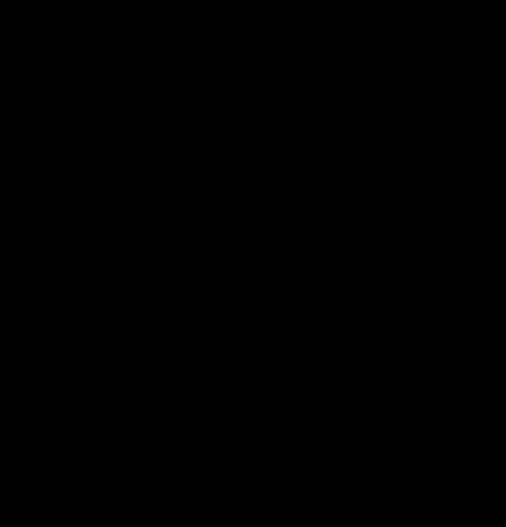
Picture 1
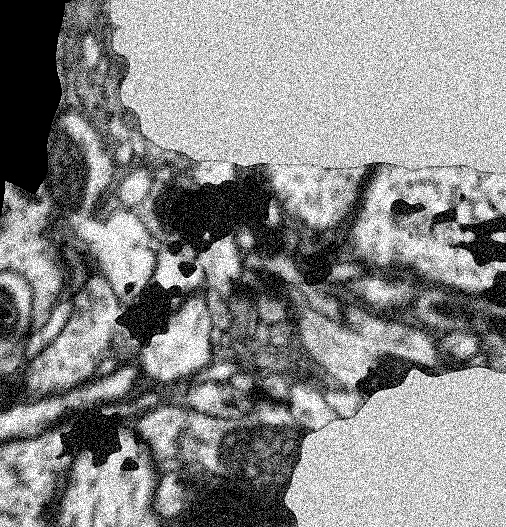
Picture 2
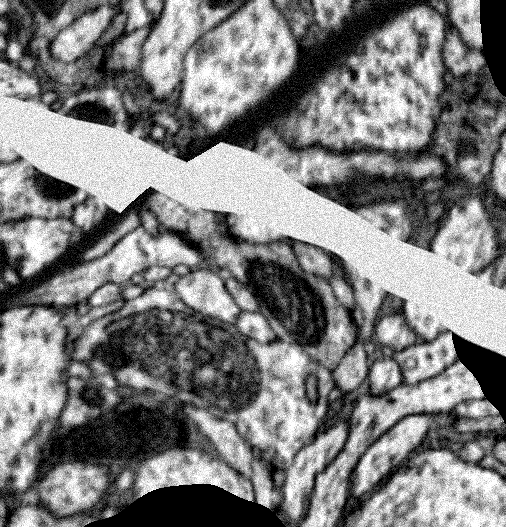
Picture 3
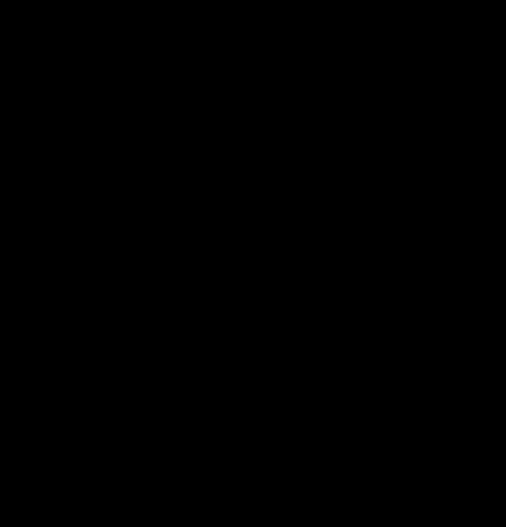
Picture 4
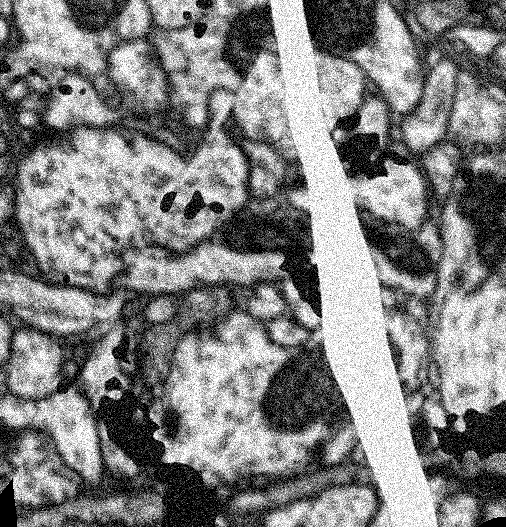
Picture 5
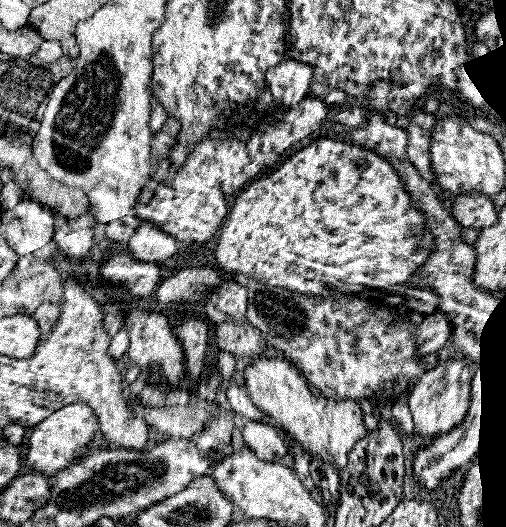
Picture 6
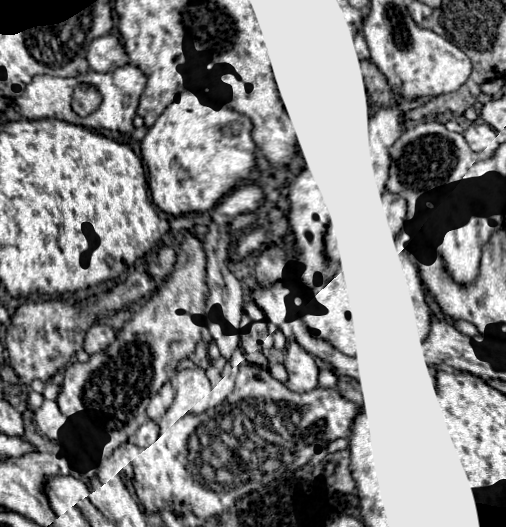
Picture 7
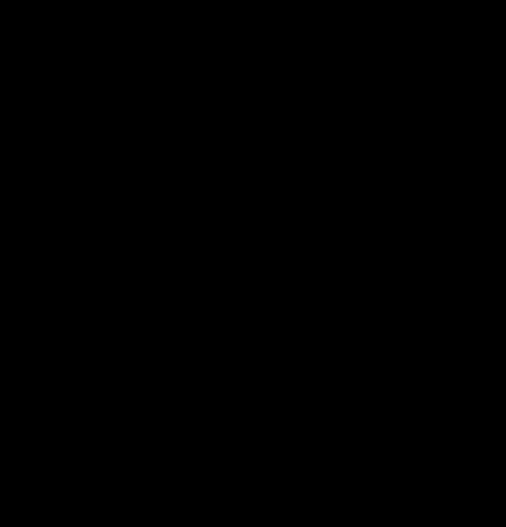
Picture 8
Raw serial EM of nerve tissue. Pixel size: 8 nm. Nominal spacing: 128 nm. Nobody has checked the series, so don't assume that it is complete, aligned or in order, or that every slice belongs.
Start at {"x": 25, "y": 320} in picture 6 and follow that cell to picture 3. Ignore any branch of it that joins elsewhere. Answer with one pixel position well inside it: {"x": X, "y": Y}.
{"x": 35, "y": 245}

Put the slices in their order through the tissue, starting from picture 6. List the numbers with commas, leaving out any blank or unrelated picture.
6, 2, 7, 3, 5

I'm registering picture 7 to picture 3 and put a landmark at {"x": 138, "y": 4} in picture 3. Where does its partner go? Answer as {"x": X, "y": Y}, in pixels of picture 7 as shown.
{"x": 385, "y": 43}

